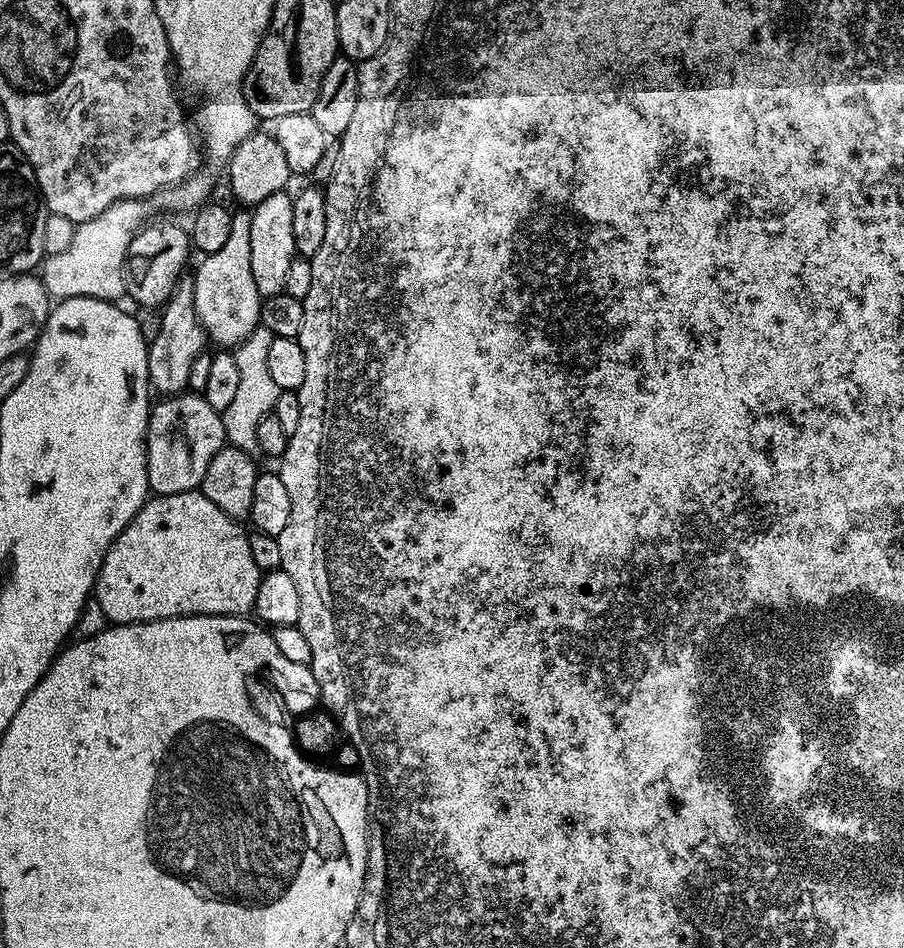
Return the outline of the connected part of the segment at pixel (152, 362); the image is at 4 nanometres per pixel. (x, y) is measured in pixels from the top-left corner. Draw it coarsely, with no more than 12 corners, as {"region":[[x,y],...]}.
{"region":[[191,291],[164,305],[148,346],[150,384],[183,393],[205,351]]}

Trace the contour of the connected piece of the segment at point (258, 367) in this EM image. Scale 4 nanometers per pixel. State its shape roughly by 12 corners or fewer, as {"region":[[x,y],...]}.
{"region":[[271,330],[235,349],[238,391],[222,413],[227,443],[249,454],[282,391]]}

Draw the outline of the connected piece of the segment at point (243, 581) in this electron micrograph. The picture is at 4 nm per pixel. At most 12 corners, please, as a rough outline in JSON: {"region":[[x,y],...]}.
{"region":[[203,491],[153,495],[101,577],[111,623],[244,616],[262,569]]}

